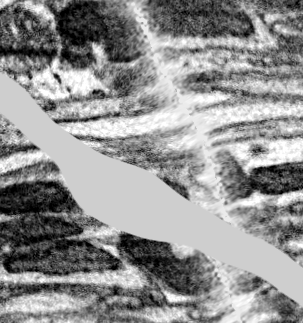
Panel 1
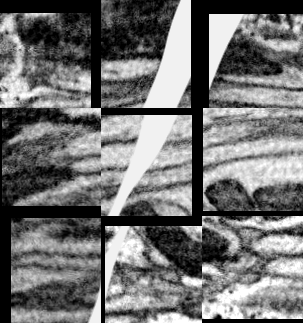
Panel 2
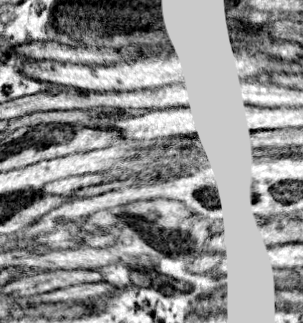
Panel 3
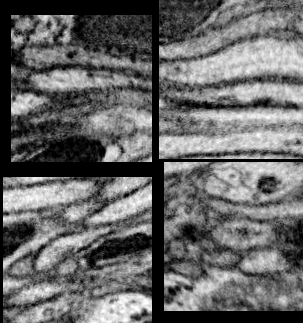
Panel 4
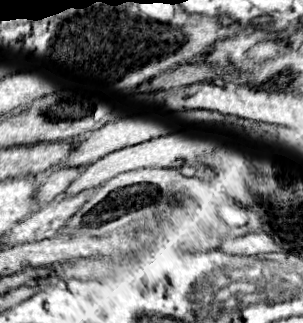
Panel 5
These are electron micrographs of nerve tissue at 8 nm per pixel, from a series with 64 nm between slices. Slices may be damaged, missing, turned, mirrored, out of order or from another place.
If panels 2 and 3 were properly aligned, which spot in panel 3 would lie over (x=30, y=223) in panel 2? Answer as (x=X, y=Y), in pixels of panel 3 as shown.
(x=13, y=228)

